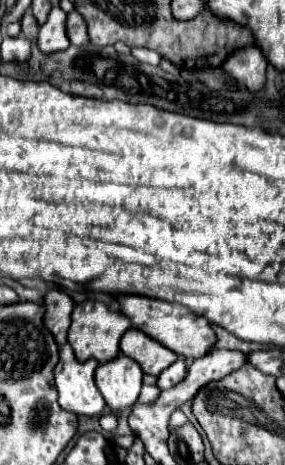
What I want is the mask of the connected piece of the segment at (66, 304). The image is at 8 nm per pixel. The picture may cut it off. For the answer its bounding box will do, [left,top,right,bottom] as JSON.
[45,289,73,347]

